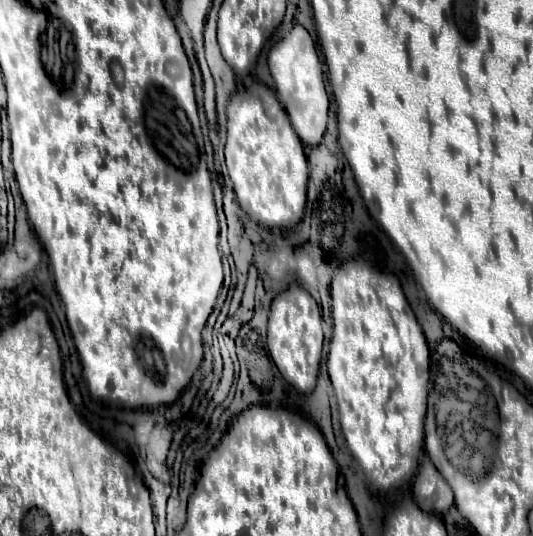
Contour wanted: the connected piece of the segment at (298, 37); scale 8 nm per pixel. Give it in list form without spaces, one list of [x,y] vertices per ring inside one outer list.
[[[295,24],[289,36],[273,46],[273,50],[269,52],[267,64],[275,82],[279,102],[285,108],[299,140],[307,146],[319,146],[328,122],[329,100],[325,92],[325,84],[323,84],[321,62],[309,32],[303,26]]]

